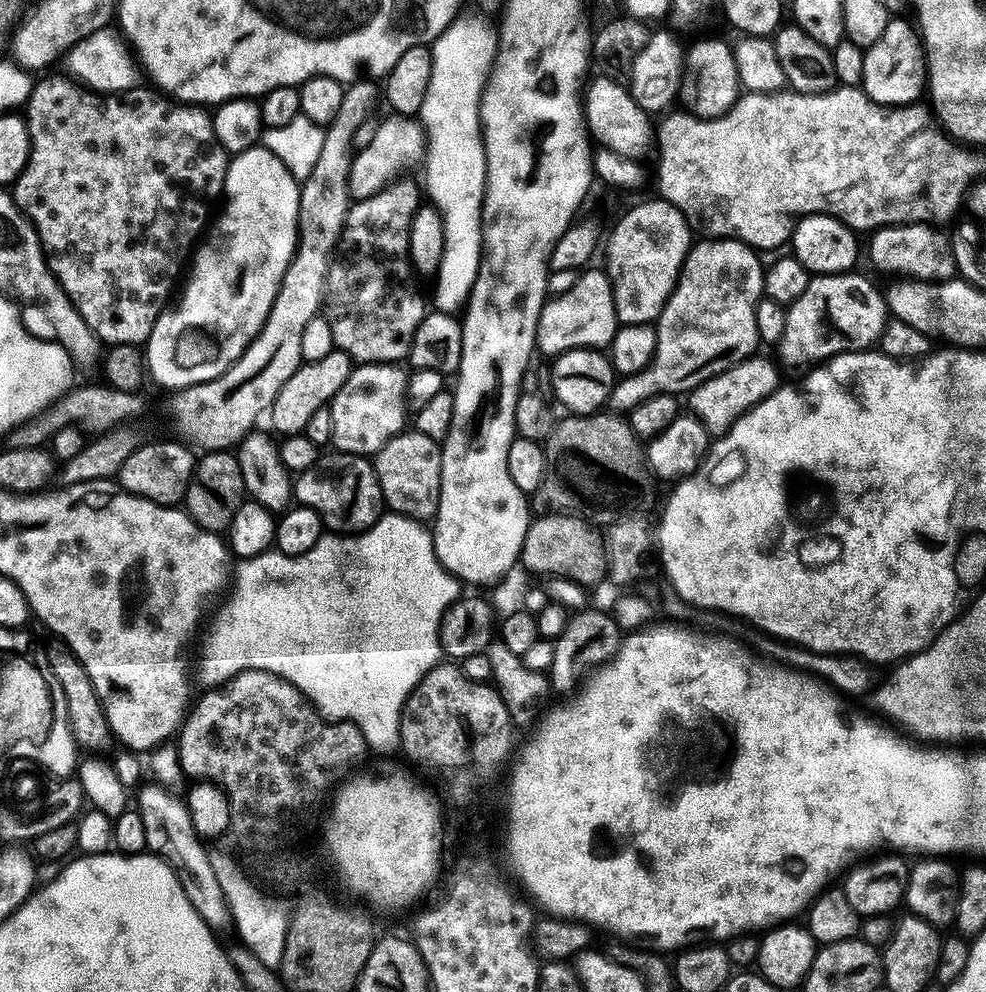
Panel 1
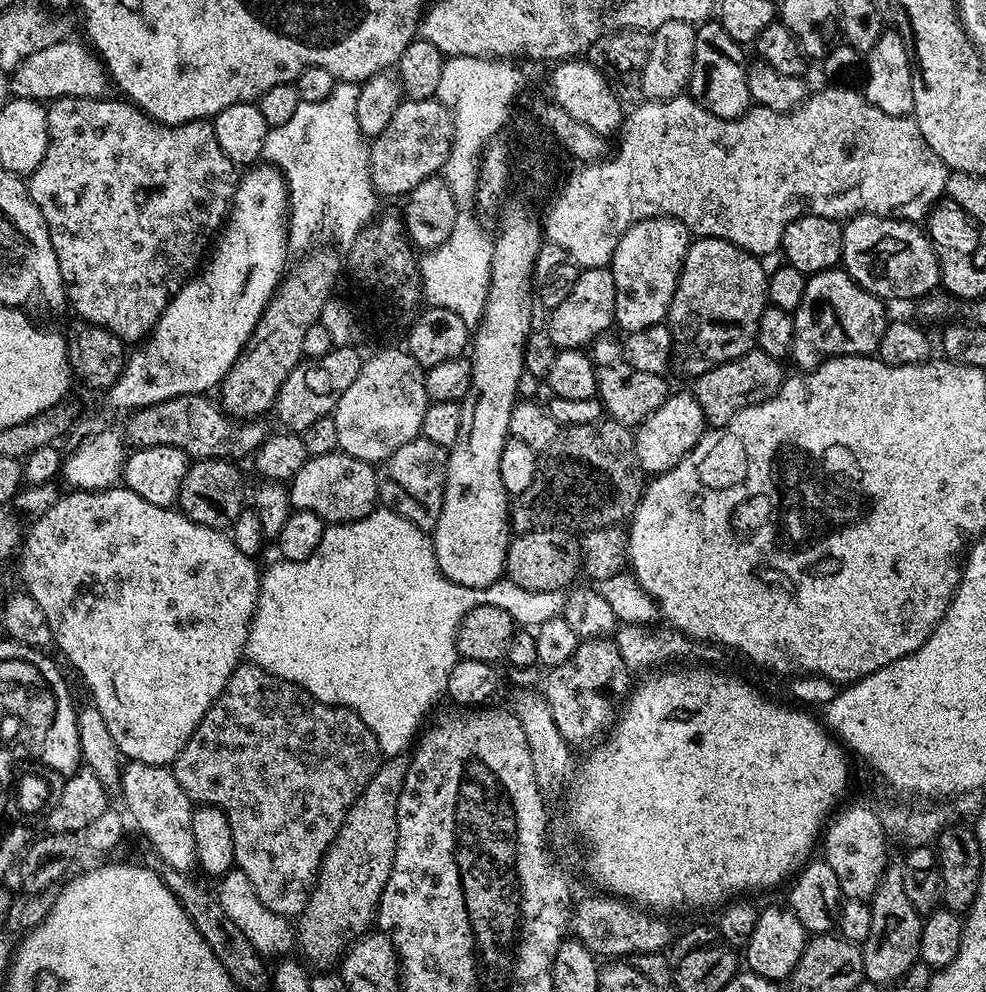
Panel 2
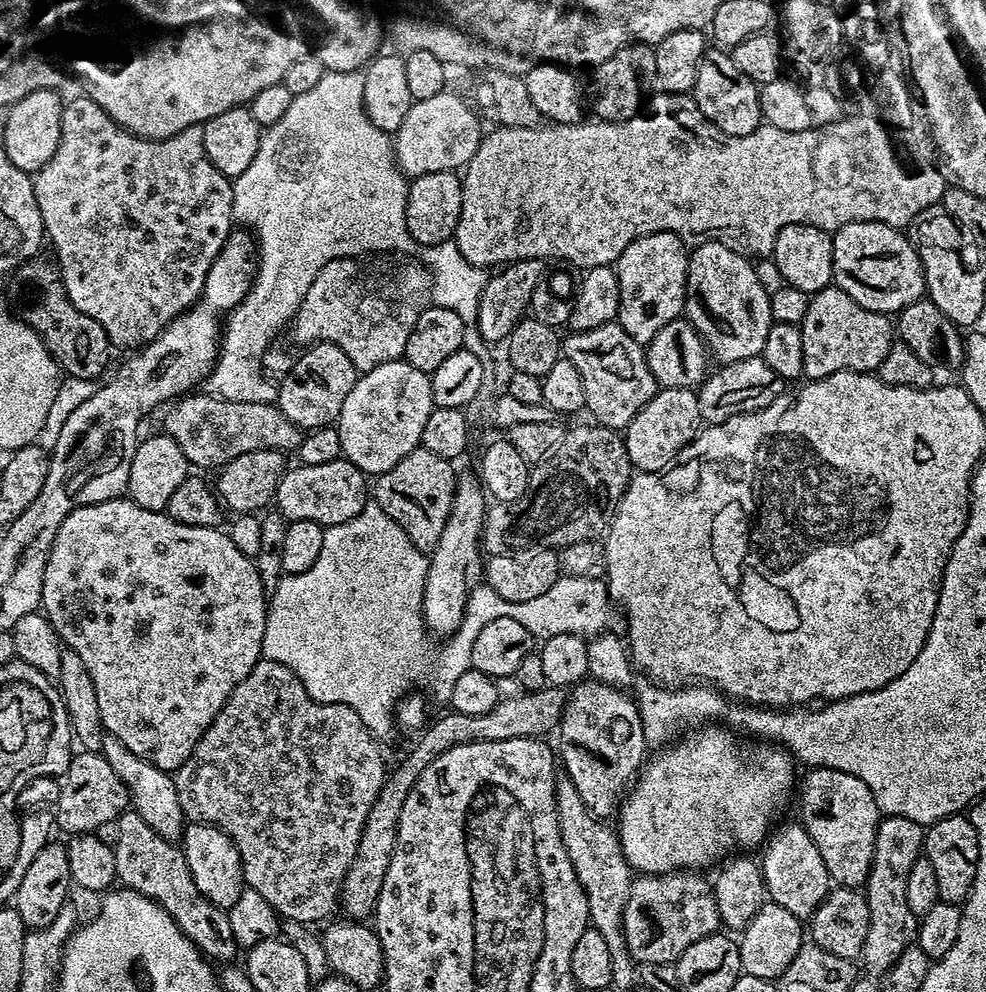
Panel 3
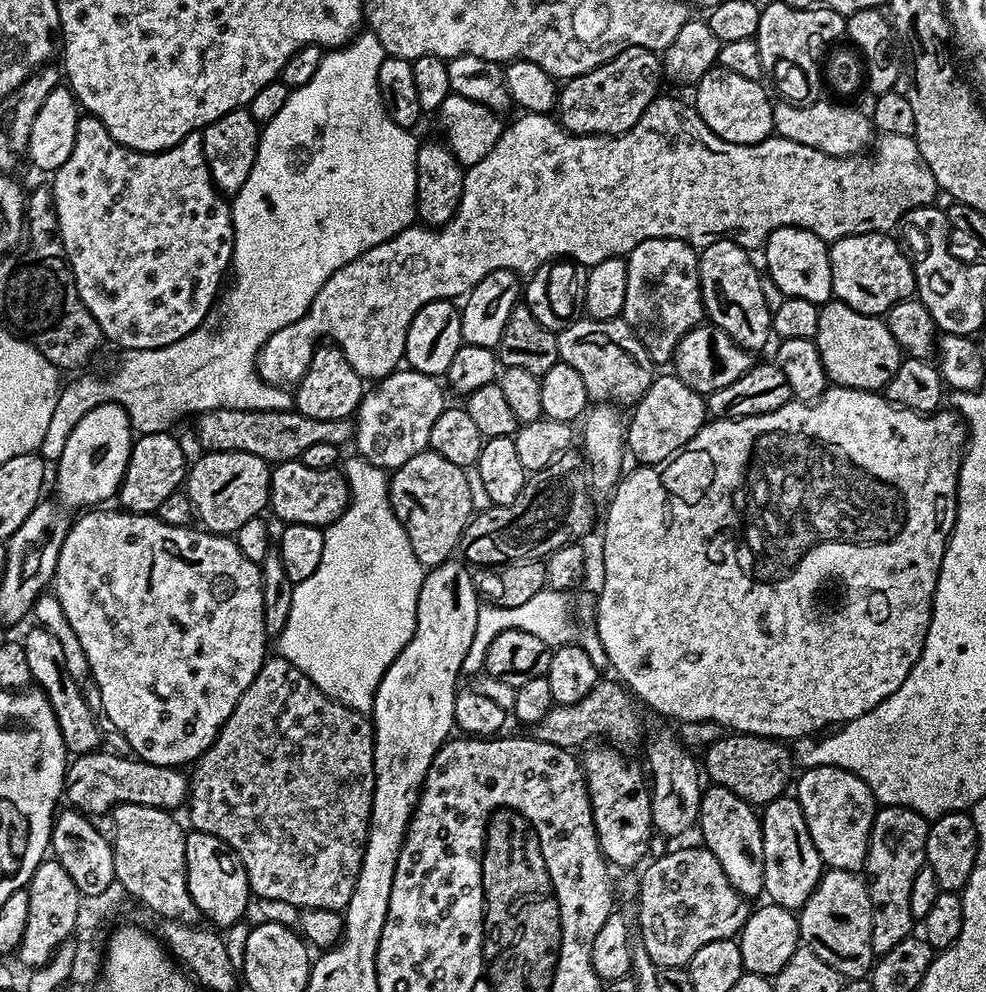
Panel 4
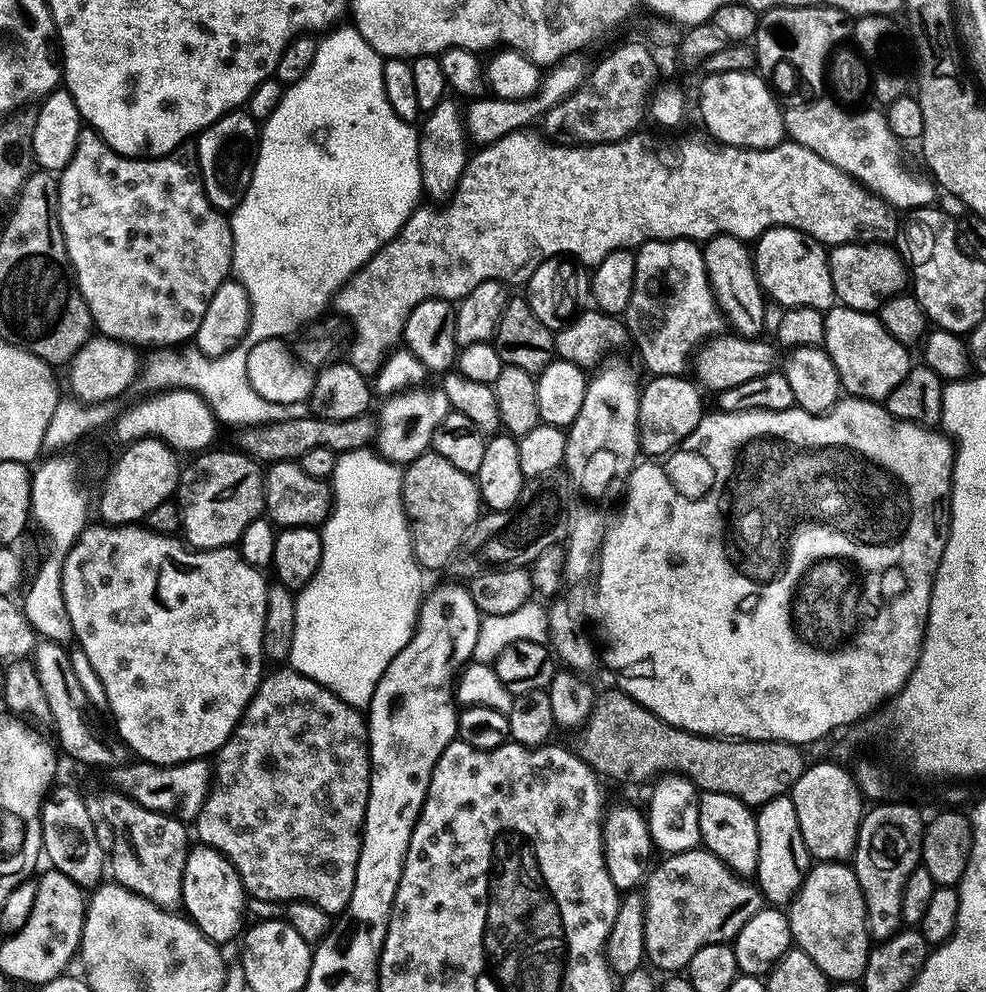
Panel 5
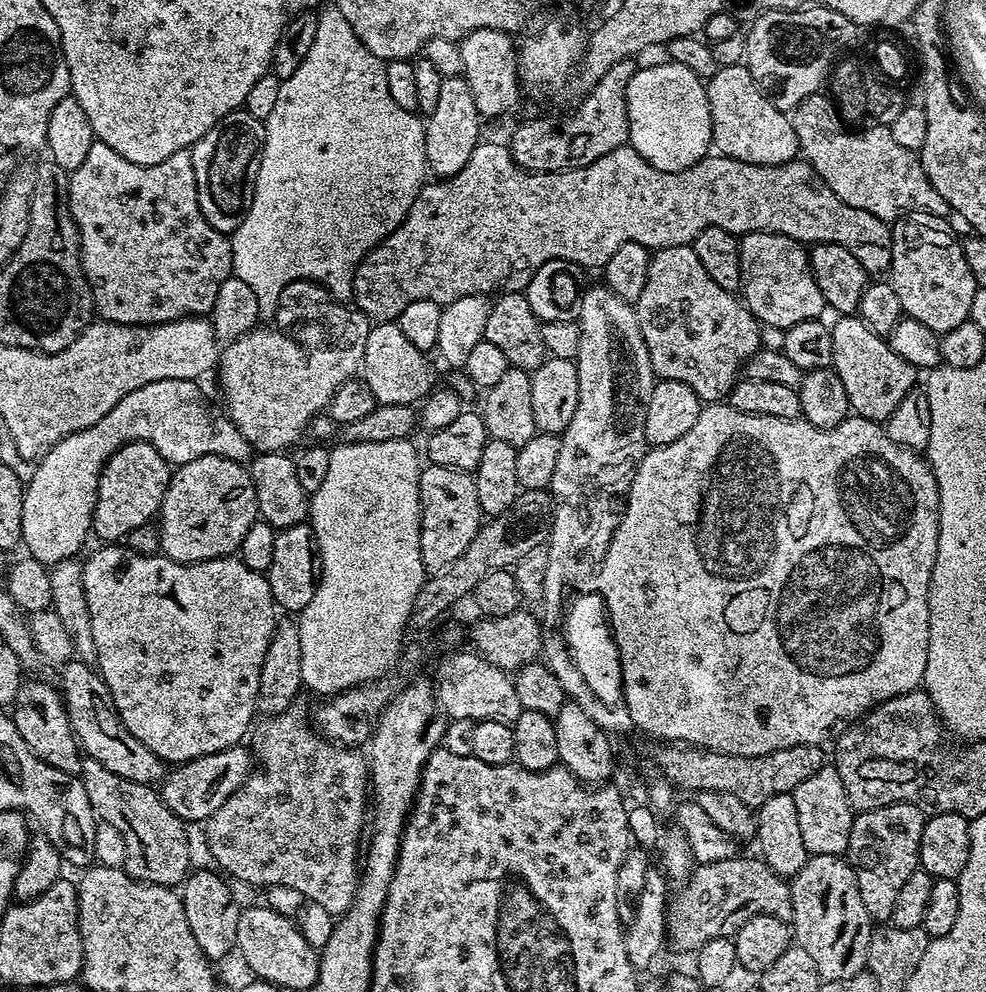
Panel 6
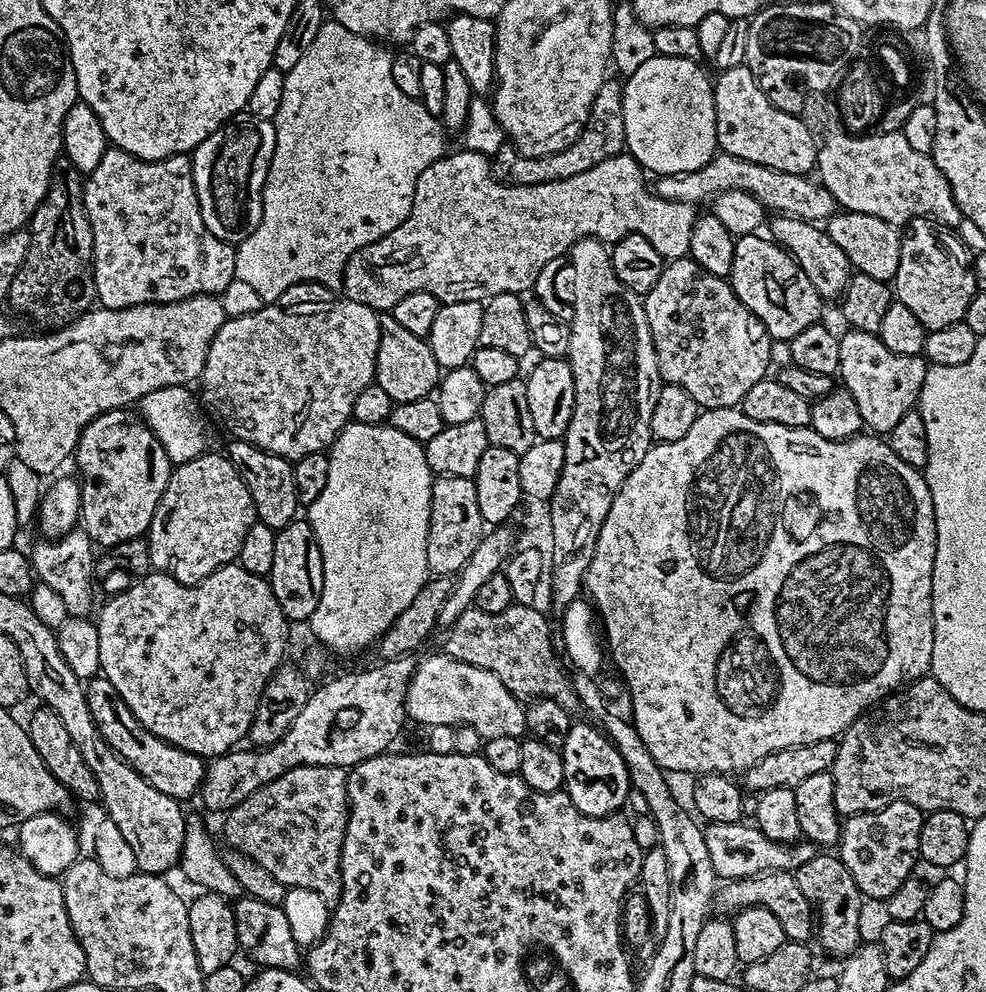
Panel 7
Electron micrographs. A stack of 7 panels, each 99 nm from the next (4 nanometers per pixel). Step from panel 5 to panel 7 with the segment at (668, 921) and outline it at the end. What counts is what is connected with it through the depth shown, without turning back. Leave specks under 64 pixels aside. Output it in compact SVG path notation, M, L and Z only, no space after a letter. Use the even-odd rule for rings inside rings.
M791 871L764 872L721 883L715 891L714 908L720 914L735 914L747 908L765 908L774 914L774 918L778 918L785 937L791 943L808 944L814 936L813 906L806 894L802 894Z

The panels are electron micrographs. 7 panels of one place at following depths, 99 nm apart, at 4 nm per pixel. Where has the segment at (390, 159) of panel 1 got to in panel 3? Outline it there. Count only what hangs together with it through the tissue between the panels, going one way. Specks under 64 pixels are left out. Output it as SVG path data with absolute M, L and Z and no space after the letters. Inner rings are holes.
M451 90L434 94L434 98L413 100L406 121L394 134L396 163L408 178L463 170L470 158L474 158L474 150L478 150L480 139L486 134L480 124L482 120L477 109Z

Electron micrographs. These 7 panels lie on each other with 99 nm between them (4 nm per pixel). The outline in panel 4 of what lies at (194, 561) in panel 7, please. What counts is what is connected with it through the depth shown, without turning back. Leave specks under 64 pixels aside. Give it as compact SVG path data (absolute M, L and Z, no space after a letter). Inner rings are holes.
M204 452L196 461L191 461L186 472L186 491L197 521L201 520L203 527L217 534L235 534L242 522L250 522L250 518L260 516L269 507L268 491L272 473L268 461L258 458L258 454L245 452Z

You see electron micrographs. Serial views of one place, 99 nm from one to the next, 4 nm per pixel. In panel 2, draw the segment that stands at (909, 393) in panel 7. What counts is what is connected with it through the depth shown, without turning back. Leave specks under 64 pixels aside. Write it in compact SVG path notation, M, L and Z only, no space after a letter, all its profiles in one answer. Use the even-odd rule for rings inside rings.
M839 267L830 268L826 272L817 272L809 275L806 279L806 290L802 294L802 302L798 302L795 312L792 313L792 321L794 322L794 338L792 342L791 363L796 363L800 370L811 370L824 363L826 360L833 360L836 356L870 356L875 353L876 348L880 345L880 339L884 333L884 328L889 322L889 317L884 316L885 301L880 300L877 296L862 290L854 281L848 277L848 273Z

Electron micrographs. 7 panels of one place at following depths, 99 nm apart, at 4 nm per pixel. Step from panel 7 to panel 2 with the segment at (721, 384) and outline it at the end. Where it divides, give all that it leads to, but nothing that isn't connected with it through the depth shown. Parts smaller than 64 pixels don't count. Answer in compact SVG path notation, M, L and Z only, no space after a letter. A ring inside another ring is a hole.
M670 216L649 217L630 226L630 230L622 234L610 265L616 291L614 324L617 329L621 328L621 333L646 330L667 321L668 307L672 304L674 290L678 286L689 243L688 229Z

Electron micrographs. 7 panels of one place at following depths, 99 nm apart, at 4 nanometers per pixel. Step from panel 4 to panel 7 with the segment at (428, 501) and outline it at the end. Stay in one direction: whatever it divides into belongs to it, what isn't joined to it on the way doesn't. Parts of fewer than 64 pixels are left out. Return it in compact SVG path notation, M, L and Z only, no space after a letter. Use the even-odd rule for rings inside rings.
M436 476L432 482L430 526L426 546L429 573L433 577L455 577L470 562L471 555L478 549L478 544L485 533L486 525L482 518L482 510L478 510L478 490L475 479Z

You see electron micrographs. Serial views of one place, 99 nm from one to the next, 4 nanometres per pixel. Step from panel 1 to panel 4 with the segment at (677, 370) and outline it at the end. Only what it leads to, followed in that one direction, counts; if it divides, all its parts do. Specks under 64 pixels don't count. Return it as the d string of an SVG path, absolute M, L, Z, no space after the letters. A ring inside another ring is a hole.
M716 238L711 244L703 245L698 256L700 262L700 297L704 303L707 319L711 323L715 324L717 328L726 330L726 334L730 334L730 338L734 338L734 342L738 342L743 348L757 350L756 348L762 347L767 340L770 340L772 312L766 308L765 299L762 298L759 286L761 273L756 272L752 260L748 256L751 256L749 249L738 246L733 240Z

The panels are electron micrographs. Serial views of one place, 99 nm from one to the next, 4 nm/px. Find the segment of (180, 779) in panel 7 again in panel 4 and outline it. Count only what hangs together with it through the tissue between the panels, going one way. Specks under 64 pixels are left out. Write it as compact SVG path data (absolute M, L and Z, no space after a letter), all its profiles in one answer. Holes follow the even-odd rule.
M33 627L25 636L22 636L26 659L29 662L30 674L35 687L43 692L54 710L64 745L72 754L97 751L101 747L102 737L96 725L94 711L87 704L85 689L70 678L70 673L66 670L65 655L62 654L61 643L58 639L54 638L44 627Z

